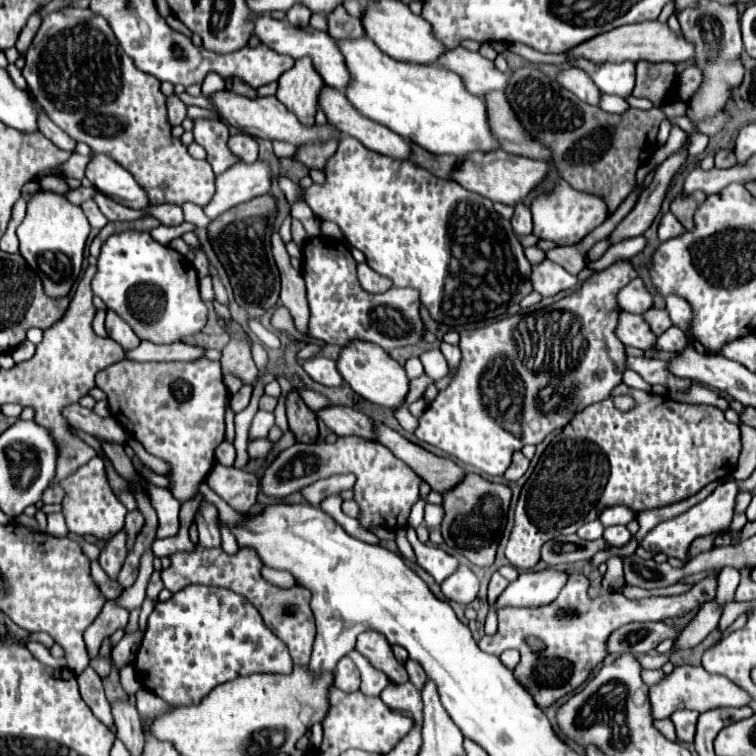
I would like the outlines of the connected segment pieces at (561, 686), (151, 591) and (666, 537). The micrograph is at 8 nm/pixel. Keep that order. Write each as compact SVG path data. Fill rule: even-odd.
M570 575L560 595L538 609L502 609L498 615L498 633L482 637L478 647L484 653L500 655L506 649L520 651L520 663L514 669L518 683L534 697L538 707L548 707L566 693L578 689L604 659L606 637L620 625L632 621L668 621L684 617L688 611L706 603L716 593L716 579L704 579L696 583L688 593L674 597L642 597L628 599L618 591L600 593L598 597L588 595L588 579L584 575ZM534 635L544 643L544 649L532 651L526 637Z
M154 571L152 577L150 577L150 583L148 583L148 591L146 591L146 597L154 603L158 603L158 593L164 589L162 585L162 579L160 579L160 571Z
M724 481L720 483L712 495L708 495L702 503L690 507L686 513L674 517L674 519L668 519L668 521L662 521L658 523L652 531L646 533L646 537L640 541L640 545L648 551L654 551L654 553L668 553L670 557L678 557L678 559L686 559L686 551L690 547L690 543L700 537L700 535L708 535L708 533L714 533L714 531L720 531L724 527L730 525L732 521L732 509L734 509L734 499L738 495L738 485L736 481Z

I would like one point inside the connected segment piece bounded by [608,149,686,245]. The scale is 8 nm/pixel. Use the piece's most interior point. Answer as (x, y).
(640, 218)

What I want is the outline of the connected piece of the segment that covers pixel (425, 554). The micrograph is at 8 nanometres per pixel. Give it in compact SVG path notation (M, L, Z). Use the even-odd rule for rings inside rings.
M412 527L408 529L408 541L410 541L410 545L412 545L414 553L416 553L418 565L424 571L428 571L436 579L436 583L442 583L458 567L458 559L452 557L452 555L448 555L444 549L432 547L428 543L418 541L418 537L416 537L416 533L414 533Z

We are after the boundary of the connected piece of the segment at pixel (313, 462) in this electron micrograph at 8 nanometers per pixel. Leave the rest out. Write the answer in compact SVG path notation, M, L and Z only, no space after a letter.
M338 437L336 443L294 443L286 451L282 451L272 465L266 469L260 489L268 497L288 497L292 493L302 491L318 479L330 477L334 473L354 473L354 501L360 505L362 527L380 525L388 529L402 529L408 521L410 507L418 501L418 485L420 477L402 461L394 457L394 453L378 441L366 441L362 437Z

